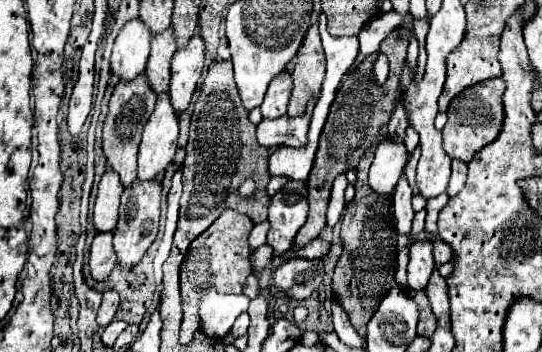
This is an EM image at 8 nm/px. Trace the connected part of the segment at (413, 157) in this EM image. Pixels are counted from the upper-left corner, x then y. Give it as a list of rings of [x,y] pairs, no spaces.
[[[418,145],[413,153],[410,155],[410,158],[406,164],[406,167],[404,169],[404,172],[407,175],[408,182],[410,186],[412,187],[413,194],[420,194],[420,190],[416,190],[416,165],[418,163],[418,159],[420,158],[421,155],[421,148],[420,145]]]

